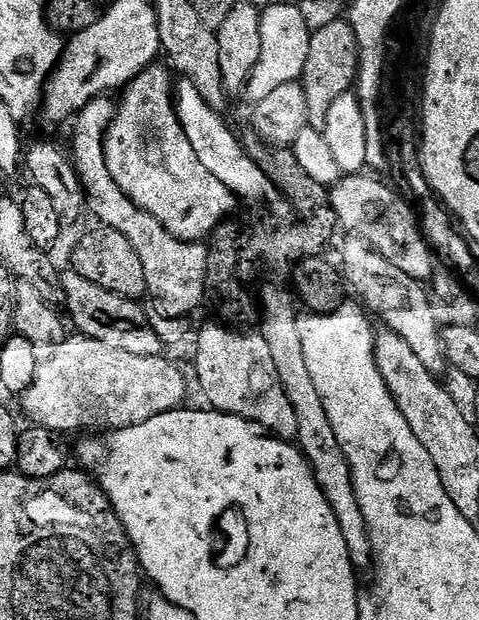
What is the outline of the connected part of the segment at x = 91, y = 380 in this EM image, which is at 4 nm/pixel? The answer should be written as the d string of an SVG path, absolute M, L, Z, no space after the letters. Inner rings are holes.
M71 334L39 362L34 380L21 392L22 411L30 418L31 424L59 433L105 433L135 427L152 417L160 417L160 413L177 411L185 404L182 402L186 399L186 375L172 360L166 358L165 354L136 357L136 353L112 349L104 345L104 341L89 339L87 335Z

